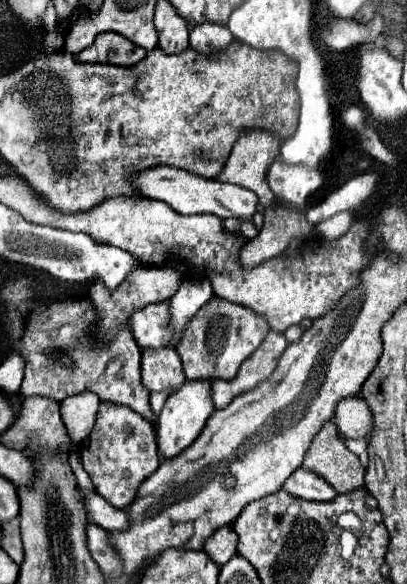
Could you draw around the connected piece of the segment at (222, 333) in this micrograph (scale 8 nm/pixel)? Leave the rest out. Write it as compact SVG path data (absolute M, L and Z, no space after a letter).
M218 296L210 298L210 302L196 312L178 346L186 380L232 380L238 366L262 344L268 330L266 320L254 314L250 308L232 304Z

